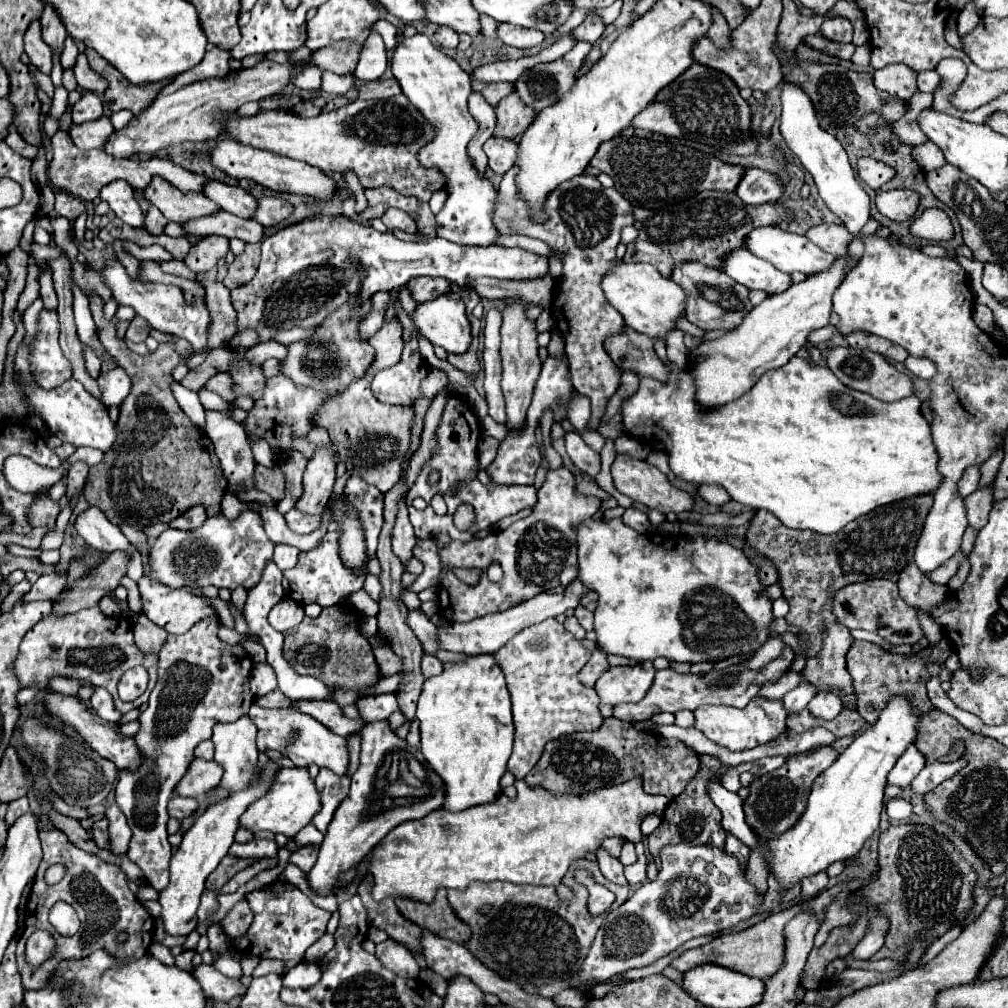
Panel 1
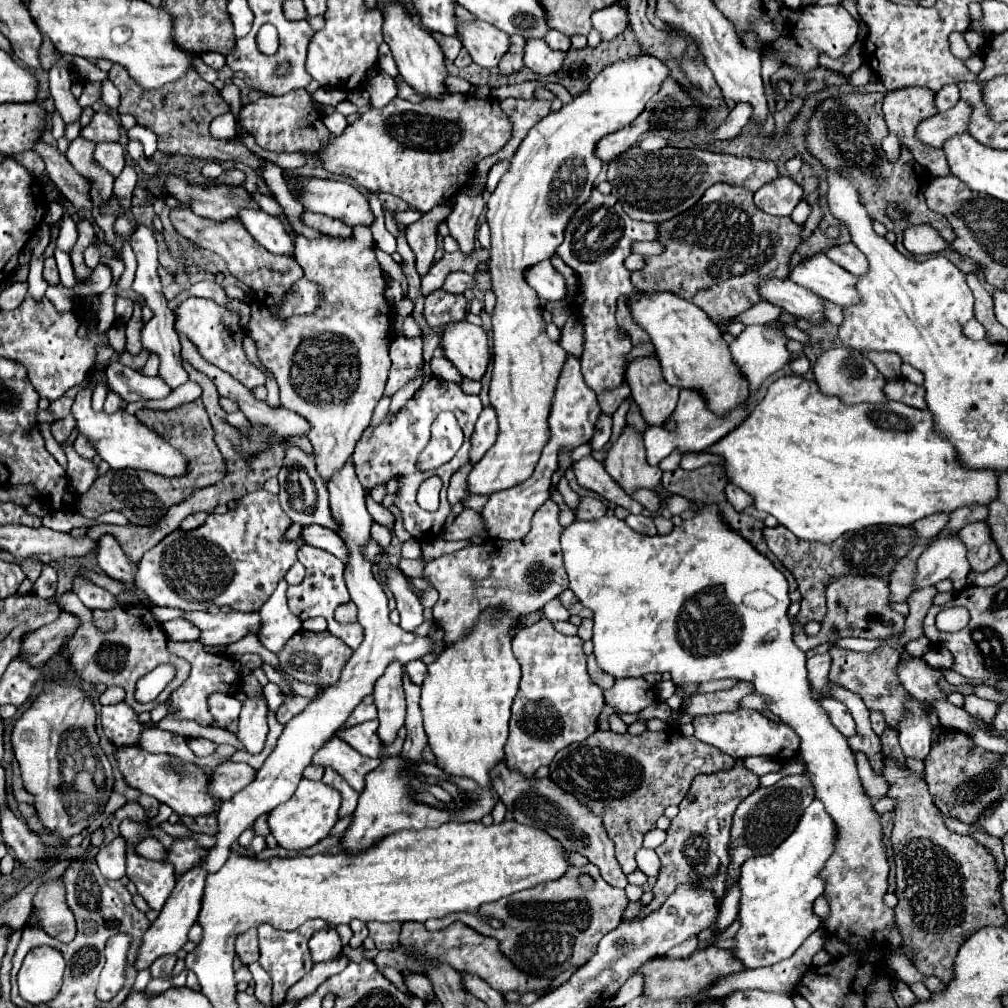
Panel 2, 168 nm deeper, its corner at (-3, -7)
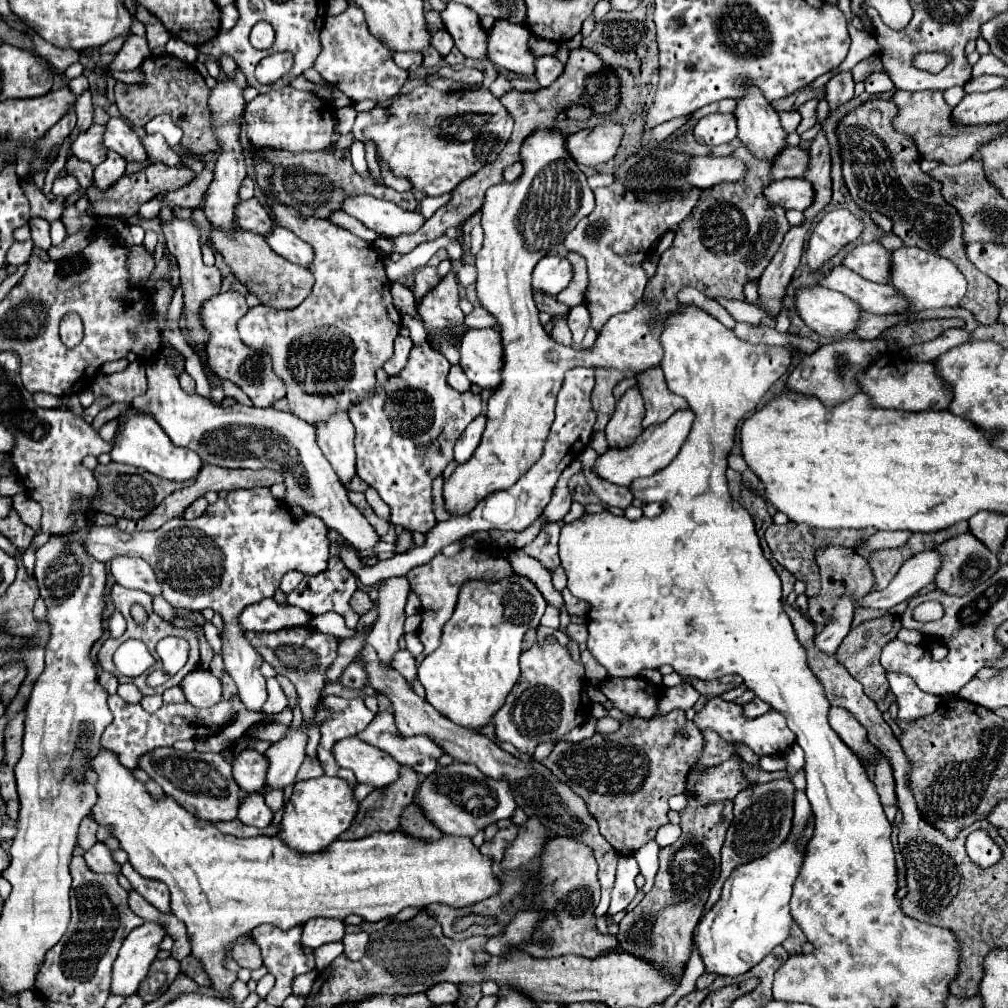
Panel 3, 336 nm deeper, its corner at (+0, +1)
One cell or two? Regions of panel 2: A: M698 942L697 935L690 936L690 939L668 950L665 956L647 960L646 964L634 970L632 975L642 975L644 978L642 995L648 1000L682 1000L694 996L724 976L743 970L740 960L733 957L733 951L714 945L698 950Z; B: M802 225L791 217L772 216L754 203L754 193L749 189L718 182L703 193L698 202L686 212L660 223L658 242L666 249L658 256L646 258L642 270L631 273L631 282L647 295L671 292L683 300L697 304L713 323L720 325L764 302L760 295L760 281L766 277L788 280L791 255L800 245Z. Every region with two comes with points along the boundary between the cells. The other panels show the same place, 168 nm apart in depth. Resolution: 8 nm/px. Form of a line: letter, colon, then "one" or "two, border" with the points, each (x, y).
A: two, border (697, 949), (685, 958), (669, 958), (665, 956)
B: one

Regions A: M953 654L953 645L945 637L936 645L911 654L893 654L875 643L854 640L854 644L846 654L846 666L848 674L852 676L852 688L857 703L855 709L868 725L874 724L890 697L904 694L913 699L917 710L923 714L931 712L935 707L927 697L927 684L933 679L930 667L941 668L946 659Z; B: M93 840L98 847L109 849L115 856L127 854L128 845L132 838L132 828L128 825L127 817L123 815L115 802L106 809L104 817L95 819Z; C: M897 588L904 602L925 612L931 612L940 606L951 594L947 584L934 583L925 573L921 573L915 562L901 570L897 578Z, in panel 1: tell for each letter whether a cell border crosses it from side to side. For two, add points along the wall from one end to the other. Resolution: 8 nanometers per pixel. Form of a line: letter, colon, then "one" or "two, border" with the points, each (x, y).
A: one
B: two, border (106, 816), (108, 820), (109, 849)
C: one

